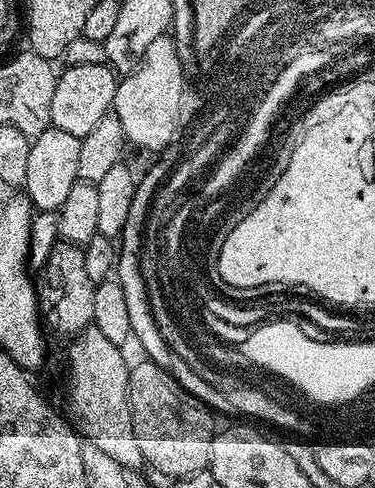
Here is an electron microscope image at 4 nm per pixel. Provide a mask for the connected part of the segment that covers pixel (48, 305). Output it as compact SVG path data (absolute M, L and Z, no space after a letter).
M58 240L52 248L42 269L44 282L39 283L39 313L45 327L58 334L76 336L83 332L93 321L93 297L95 283L86 271L84 251L65 240Z

